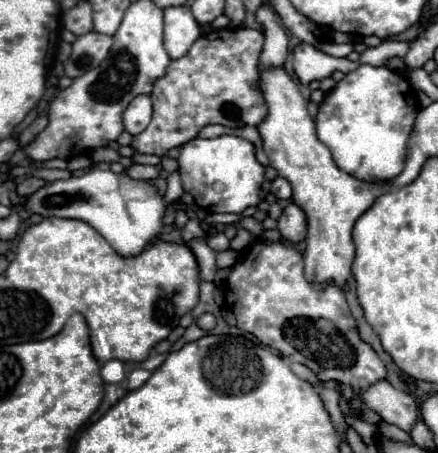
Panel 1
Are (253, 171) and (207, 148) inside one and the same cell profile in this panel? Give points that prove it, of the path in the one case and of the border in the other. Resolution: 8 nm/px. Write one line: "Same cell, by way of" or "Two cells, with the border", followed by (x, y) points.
Same cell, by way of (214, 160)

